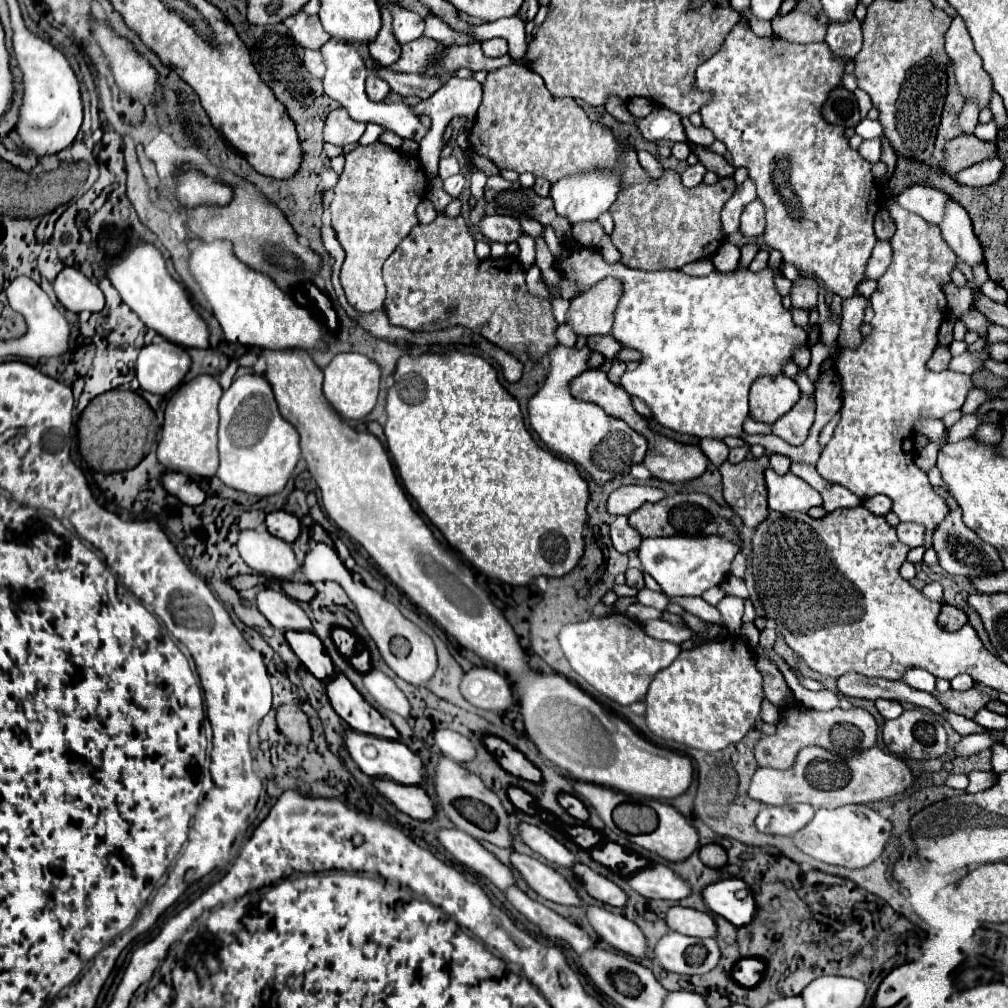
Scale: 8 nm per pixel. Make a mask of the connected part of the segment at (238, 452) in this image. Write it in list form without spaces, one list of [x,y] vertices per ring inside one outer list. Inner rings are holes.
[[[259,374],[239,376],[219,402],[219,470],[217,478],[227,486],[253,496],[279,494],[291,478],[301,456],[299,432],[279,414],[271,384]],[[249,466],[259,466],[257,472]]]

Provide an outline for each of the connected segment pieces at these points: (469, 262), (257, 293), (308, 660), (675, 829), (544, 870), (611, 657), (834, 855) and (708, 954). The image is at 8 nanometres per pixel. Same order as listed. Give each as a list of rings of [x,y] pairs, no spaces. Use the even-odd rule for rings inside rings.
[[[439,208],[439,214],[431,224],[417,224],[383,266],[383,280],[387,286],[385,310],[391,324],[405,326],[415,332],[431,332],[459,324],[481,334],[507,352],[527,352],[533,358],[545,356],[547,350],[557,344],[553,336],[557,322],[551,314],[551,304],[547,300],[531,296],[525,290],[525,270],[521,262],[513,256],[499,260],[479,260],[473,252],[473,238],[465,220],[461,216],[451,218],[441,212],[443,208]]]
[[[197,240],[189,256],[189,272],[201,286],[207,302],[219,320],[225,338],[245,346],[285,350],[285,348],[323,348],[321,326],[311,314],[301,308],[289,294],[285,294],[275,280],[263,272],[251,270],[239,258],[235,258],[233,244],[229,242],[201,242]]]
[[[287,630],[285,638],[293,648],[293,652],[297,654],[297,658],[303,662],[303,666],[309,672],[313,672],[313,676],[317,676],[319,680],[327,680],[335,674],[335,668],[327,650],[323,648],[321,640],[313,632]]]
[[[649,800],[649,806],[655,808],[659,816],[657,830],[645,836],[627,836],[627,838],[637,846],[657,852],[661,858],[669,862],[681,862],[689,858],[699,844],[697,830],[673,806],[661,804],[659,800]]]
[[[511,852],[509,860],[519,870],[521,878],[545,900],[567,904],[567,906],[581,906],[581,900],[577,892],[569,886],[569,882],[547,864],[525,854],[517,854],[517,852]]]
[[[609,614],[601,618],[589,618],[585,622],[567,624],[559,632],[559,644],[571,668],[597,692],[621,706],[643,700],[653,676],[659,670],[667,668],[681,652],[679,644],[647,636],[641,624],[625,614]]]
[[[849,804],[833,810],[819,808],[813,820],[793,836],[793,842],[801,852],[819,862],[845,868],[865,868],[883,852],[889,840],[889,832],[891,822],[879,816],[873,808],[863,804]]]
[[[667,932],[655,946],[655,958],[667,972],[693,976],[715,968],[719,948],[713,938],[693,938],[679,932]]]

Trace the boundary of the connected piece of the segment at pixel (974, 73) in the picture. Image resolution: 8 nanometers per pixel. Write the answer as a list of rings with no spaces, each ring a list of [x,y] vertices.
[[[955,16],[951,28],[945,34],[945,50],[951,58],[957,86],[965,98],[965,102],[975,102],[979,110],[987,108],[991,102],[993,80],[983,70],[981,56],[973,48],[973,40],[961,16]]]

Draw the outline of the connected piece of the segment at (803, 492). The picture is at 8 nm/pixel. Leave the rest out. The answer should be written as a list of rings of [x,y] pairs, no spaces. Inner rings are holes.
[[[773,468],[765,470],[765,482],[769,488],[769,508],[777,512],[807,512],[813,506],[821,504],[819,492],[811,488],[805,480],[795,474],[777,474]]]

